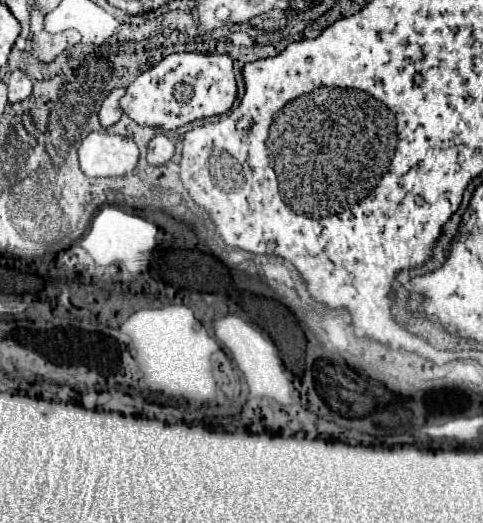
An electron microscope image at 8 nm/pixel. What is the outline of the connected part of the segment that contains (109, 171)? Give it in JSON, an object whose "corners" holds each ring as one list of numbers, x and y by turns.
{"corners":[[94,131,82,141,78,157,88,177,118,177,136,167,138,147,130,137]]}

